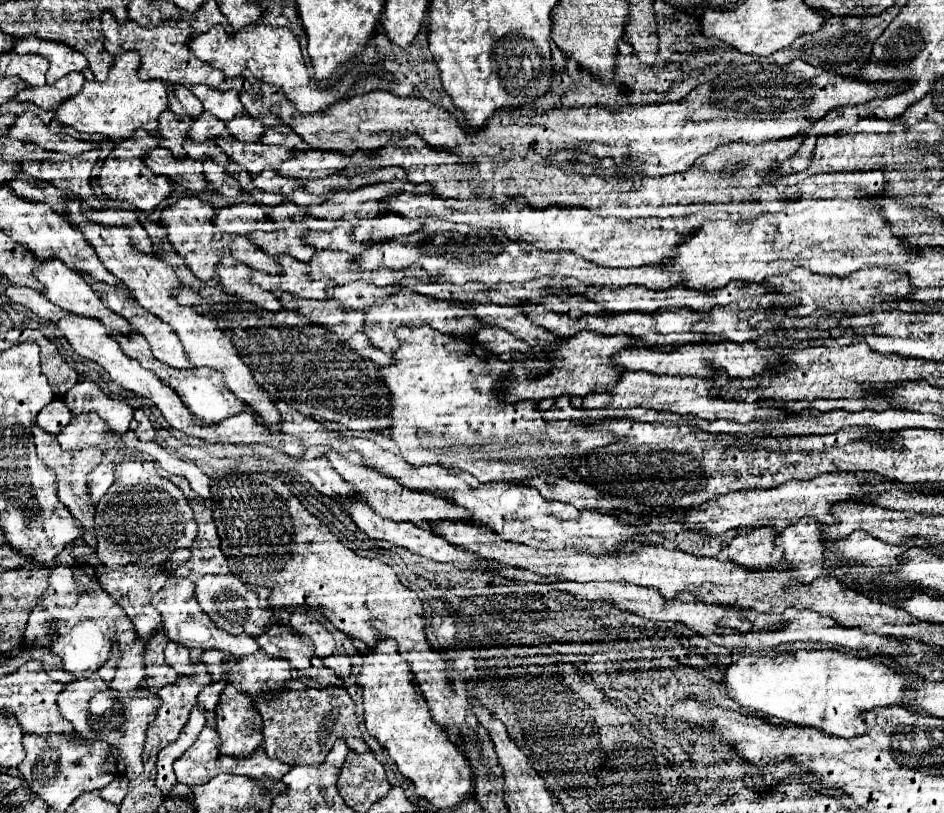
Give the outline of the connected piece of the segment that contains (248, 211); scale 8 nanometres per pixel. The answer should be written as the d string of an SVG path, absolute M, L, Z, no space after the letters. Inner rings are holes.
M233 204L233 206L223 206L217 208L213 226L221 232L231 232L231 234L249 234L251 232L251 222L267 218L265 206L259 204Z

